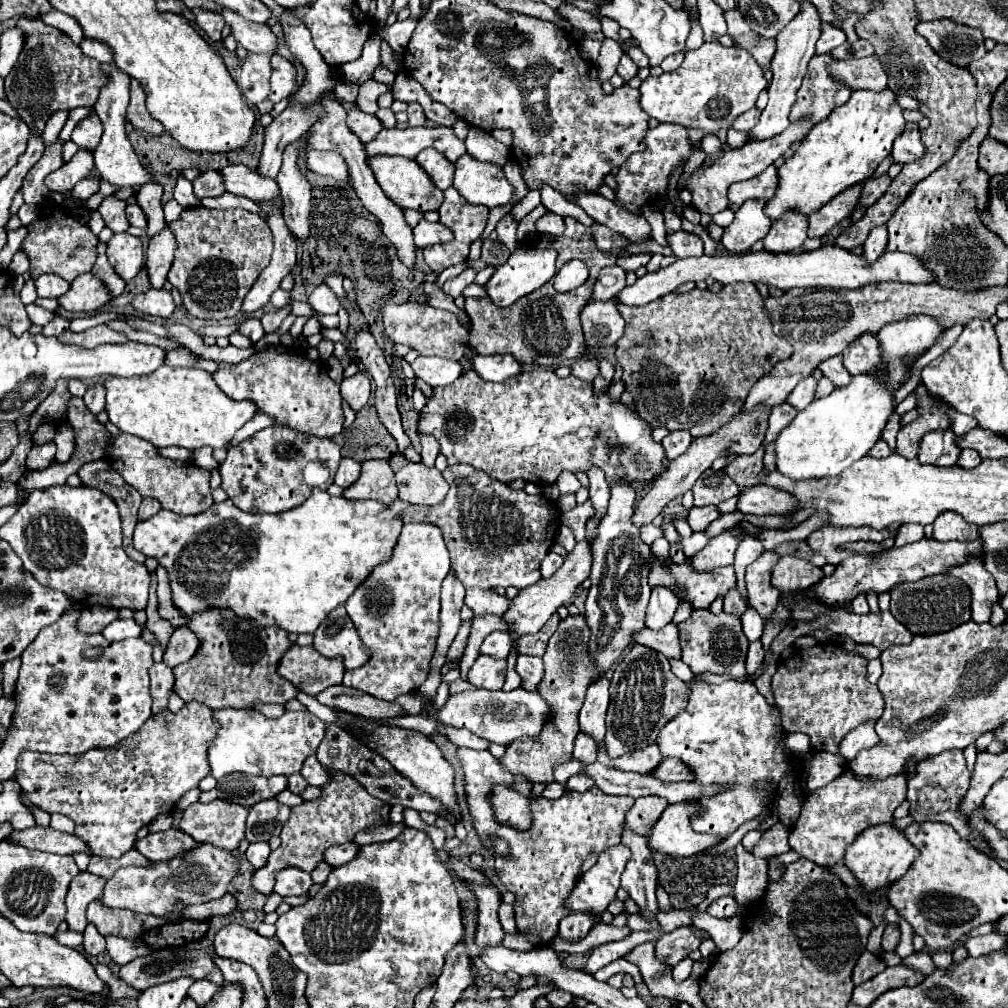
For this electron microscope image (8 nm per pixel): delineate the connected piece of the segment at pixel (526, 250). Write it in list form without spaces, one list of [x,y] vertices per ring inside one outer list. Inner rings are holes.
[[[516,247],[506,263],[496,267],[496,273],[492,279],[486,283],[488,297],[498,305],[498,307],[510,307],[516,299],[524,297],[526,293],[542,287],[548,279],[556,275],[556,257],[558,253],[554,249],[540,249],[540,247]]]

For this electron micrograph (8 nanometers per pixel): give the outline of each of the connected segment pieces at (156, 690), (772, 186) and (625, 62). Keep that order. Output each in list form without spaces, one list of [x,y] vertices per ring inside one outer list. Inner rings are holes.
[[[154,663],[150,667],[150,693],[152,693],[152,711],[168,707],[168,693],[174,687],[174,673],[166,663]]]
[[[770,165],[758,177],[754,177],[750,181],[734,183],[732,193],[728,193],[728,199],[730,199],[728,207],[736,213],[746,199],[762,199],[768,203],[774,197],[776,189],[778,189],[778,171],[774,165]]]
[[[624,53],[622,59],[620,59],[620,63],[618,63],[618,71],[616,71],[616,73],[618,73],[624,81],[630,81],[630,79],[636,75],[636,71],[638,71],[636,63]]]

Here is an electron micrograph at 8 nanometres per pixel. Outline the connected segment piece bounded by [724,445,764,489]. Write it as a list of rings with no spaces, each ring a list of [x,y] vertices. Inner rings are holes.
[[[764,445],[754,455],[742,455],[738,459],[734,459],[724,471],[726,471],[726,475],[730,475],[734,479],[734,483],[740,489],[756,485],[756,475],[764,467],[762,457],[764,457]]]

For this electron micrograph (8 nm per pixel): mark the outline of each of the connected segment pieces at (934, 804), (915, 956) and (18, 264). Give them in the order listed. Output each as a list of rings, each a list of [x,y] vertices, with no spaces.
[[[944,751],[942,755],[936,755],[934,759],[924,759],[922,763],[918,763],[918,775],[908,781],[906,799],[910,801],[910,815],[914,817],[914,821],[950,823],[958,831],[960,837],[968,839],[976,849],[990,855],[990,851],[986,849],[984,837],[978,833],[972,833],[966,825],[966,817],[956,813],[958,803],[964,799],[964,795],[968,791],[968,783],[970,783],[970,771],[966,767],[962,751]]]
[[[924,951],[914,952],[910,956],[903,958],[902,963],[924,975],[929,975],[935,971],[932,957]]]
[[[22,249],[16,251],[16,255],[14,255],[14,259],[12,259],[12,263],[10,263],[8,269],[12,273],[16,273],[16,275],[24,275],[26,271],[30,271],[30,257]]]

